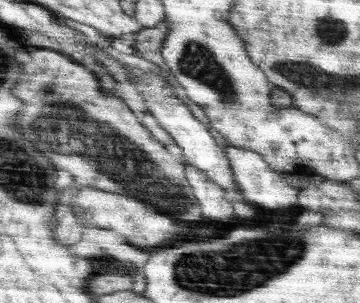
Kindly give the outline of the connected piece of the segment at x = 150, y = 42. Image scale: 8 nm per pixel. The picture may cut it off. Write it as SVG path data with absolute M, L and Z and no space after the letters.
M164 22L156 24L151 28L142 28L138 33L132 36L135 42L135 56L149 60L151 64L161 66L164 64L164 58L161 54L161 45L167 37L169 26Z

